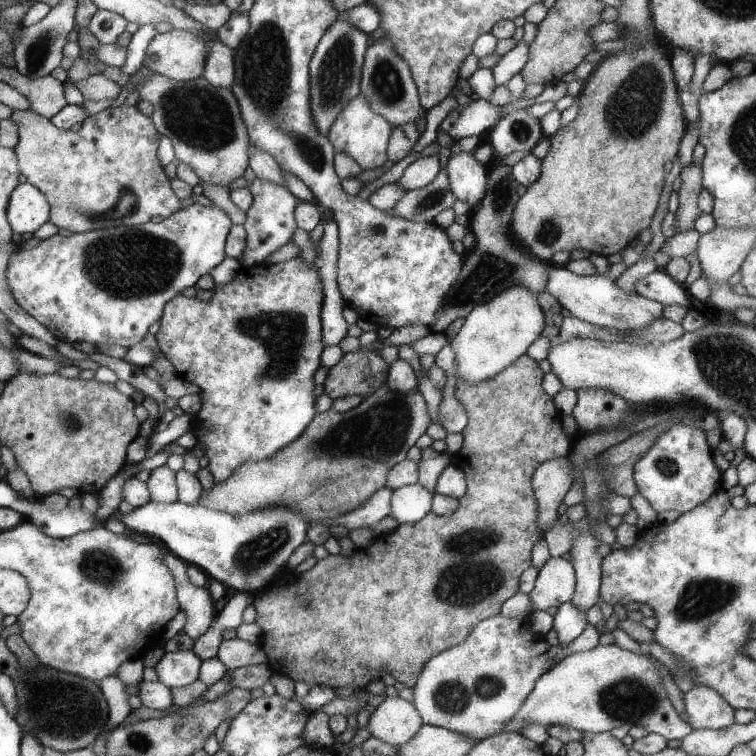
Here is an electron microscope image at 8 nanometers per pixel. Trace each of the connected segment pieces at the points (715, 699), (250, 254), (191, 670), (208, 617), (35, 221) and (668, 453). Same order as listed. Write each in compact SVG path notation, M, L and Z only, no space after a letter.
M694 685L684 693L683 699L689 718L688 724L694 729L720 730L736 723L735 709L709 686Z
M256 177L248 187L253 196L253 203L246 211L247 219L243 225L248 232L248 246L239 258L242 268L265 263L268 255L288 241L292 241L292 233L298 227L295 221L295 208L299 200L284 185Z
M192 650L166 652L155 666L158 681L171 689L186 686L199 678L201 662Z
M170 552L166 553L165 560L174 575L177 597L181 601L182 610L187 614L184 632L192 640L196 640L210 628L219 604L214 601L209 590L205 587L198 588L190 582L186 576L187 562Z
M28 182L19 183L12 191L7 208L7 217L13 232L32 234L49 221L48 199Z
M681 423L666 429L657 441L633 466L633 479L639 493L650 502L657 513L674 511L684 514L699 504L705 503L720 488L720 470L716 468L708 442L712 436Z

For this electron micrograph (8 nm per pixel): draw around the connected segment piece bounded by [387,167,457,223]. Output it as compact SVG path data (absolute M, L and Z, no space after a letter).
M441 168L434 180L422 188L406 191L389 215L429 223L437 214L453 206L457 198L451 191L447 168Z

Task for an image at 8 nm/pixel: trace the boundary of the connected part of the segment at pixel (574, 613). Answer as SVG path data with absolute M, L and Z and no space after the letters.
M570 601L559 604L553 616L553 629L559 638L559 644L568 646L583 634L587 627L586 613L576 608Z

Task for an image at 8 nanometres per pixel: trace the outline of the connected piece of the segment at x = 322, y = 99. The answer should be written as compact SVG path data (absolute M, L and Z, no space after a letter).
M340 16L324 33L309 62L309 105L315 129L329 139L336 117L354 97L361 94L361 68L368 46L368 34L354 28Z

